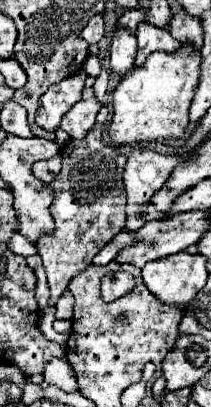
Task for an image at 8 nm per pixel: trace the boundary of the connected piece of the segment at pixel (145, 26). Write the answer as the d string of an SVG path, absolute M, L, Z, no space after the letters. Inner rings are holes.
M142 22L142 26L138 26L136 38L138 38L136 66L142 66L142 62L146 62L146 58L152 52L178 52L178 48L182 46L178 40L170 36L168 30L148 24L148 22Z

